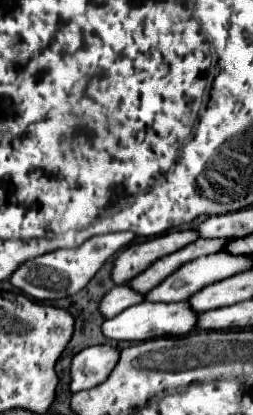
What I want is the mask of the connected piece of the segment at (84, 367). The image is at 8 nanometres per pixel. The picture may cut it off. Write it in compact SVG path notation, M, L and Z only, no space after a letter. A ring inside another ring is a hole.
M109 344L81 350L71 364L71 376L73 376L71 392L99 386L99 382L107 380L107 376L111 374L117 362L119 362L119 350Z

